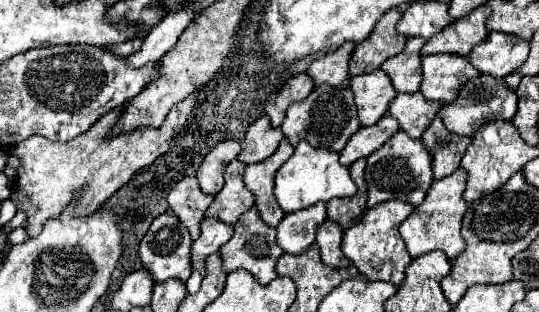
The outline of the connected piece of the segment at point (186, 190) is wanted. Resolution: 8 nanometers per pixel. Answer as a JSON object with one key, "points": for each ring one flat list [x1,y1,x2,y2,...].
{"points":[[197,177,181,179,167,195,167,203,175,217,189,229,191,239,199,237,199,223,205,217,207,207,211,205,213,197,205,195,199,189]]}

